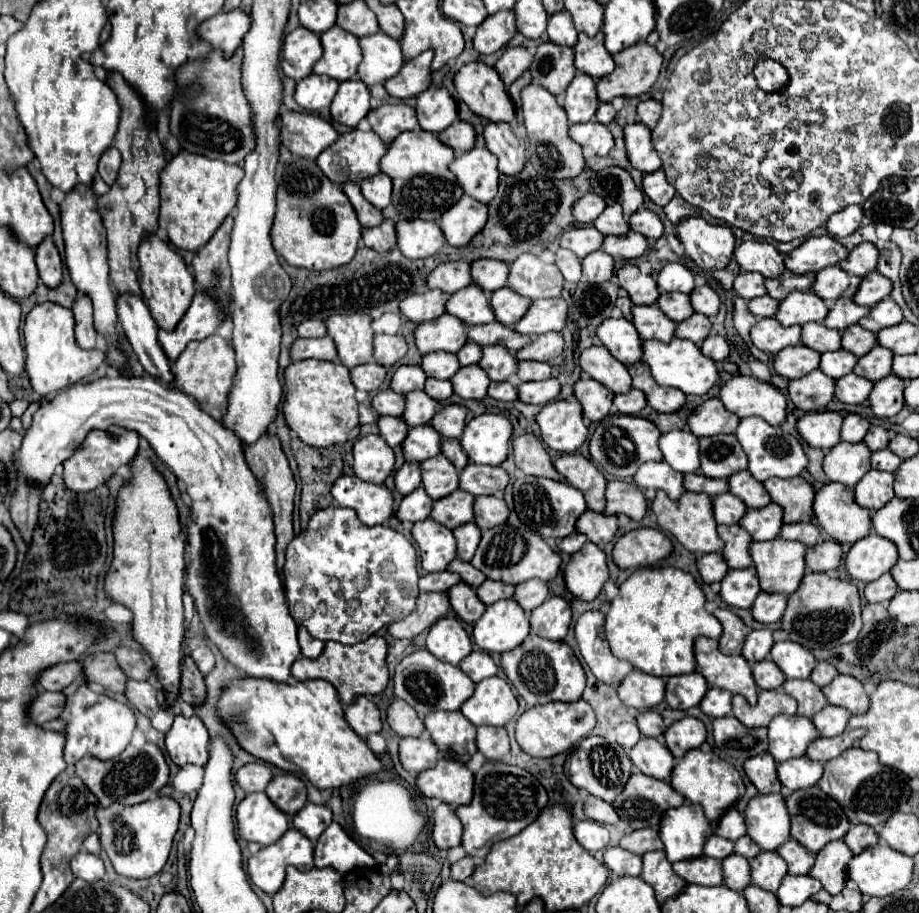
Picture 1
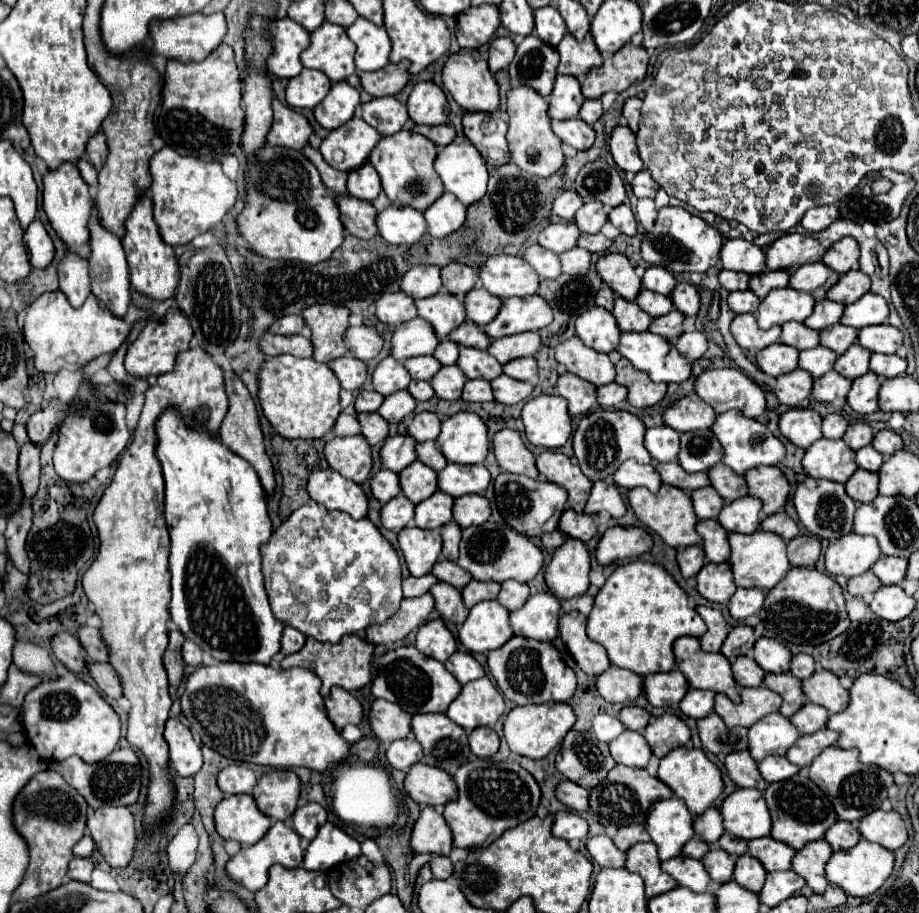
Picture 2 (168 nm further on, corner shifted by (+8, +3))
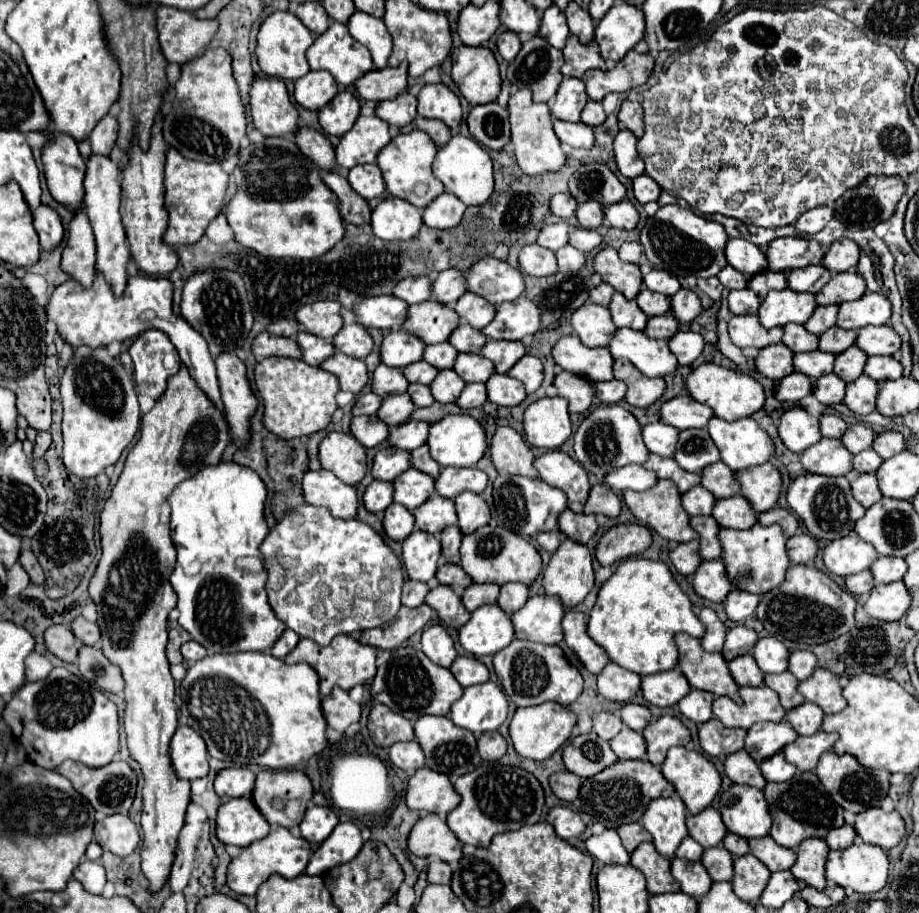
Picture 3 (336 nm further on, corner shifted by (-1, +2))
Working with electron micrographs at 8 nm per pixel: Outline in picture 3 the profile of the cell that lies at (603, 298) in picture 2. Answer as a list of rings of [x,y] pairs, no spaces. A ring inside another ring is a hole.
[[[602,282],[596,290],[592,290],[592,300],[600,306],[610,306],[612,302],[612,294],[614,294],[614,288],[608,286],[606,282]]]

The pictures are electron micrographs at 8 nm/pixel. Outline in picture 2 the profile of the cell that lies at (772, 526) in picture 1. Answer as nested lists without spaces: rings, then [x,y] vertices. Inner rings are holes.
[[[741,497],[735,501],[729,501],[723,505],[719,513],[719,523],[727,531],[737,531],[737,533],[753,533],[759,529],[759,519],[761,519],[761,501],[755,497]]]

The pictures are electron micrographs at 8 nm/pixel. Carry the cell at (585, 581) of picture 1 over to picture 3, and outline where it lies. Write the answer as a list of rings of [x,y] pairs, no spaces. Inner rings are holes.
[[[574,540],[562,542],[544,570],[542,586],[546,594],[560,596],[566,608],[578,606],[594,588],[594,568],[588,546]]]

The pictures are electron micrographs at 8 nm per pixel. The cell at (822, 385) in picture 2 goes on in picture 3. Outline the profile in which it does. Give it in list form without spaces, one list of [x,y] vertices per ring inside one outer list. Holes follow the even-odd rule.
[[[834,372],[828,376],[820,376],[818,380],[814,380],[814,396],[822,402],[822,404],[840,404],[844,400],[846,394],[846,382],[840,380]]]

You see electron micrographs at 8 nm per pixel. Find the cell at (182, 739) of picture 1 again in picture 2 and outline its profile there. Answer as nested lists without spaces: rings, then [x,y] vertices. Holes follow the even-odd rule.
[[[169,719],[165,725],[165,739],[169,743],[171,767],[181,777],[193,777],[201,769],[201,749],[193,739],[193,733],[187,725]]]

